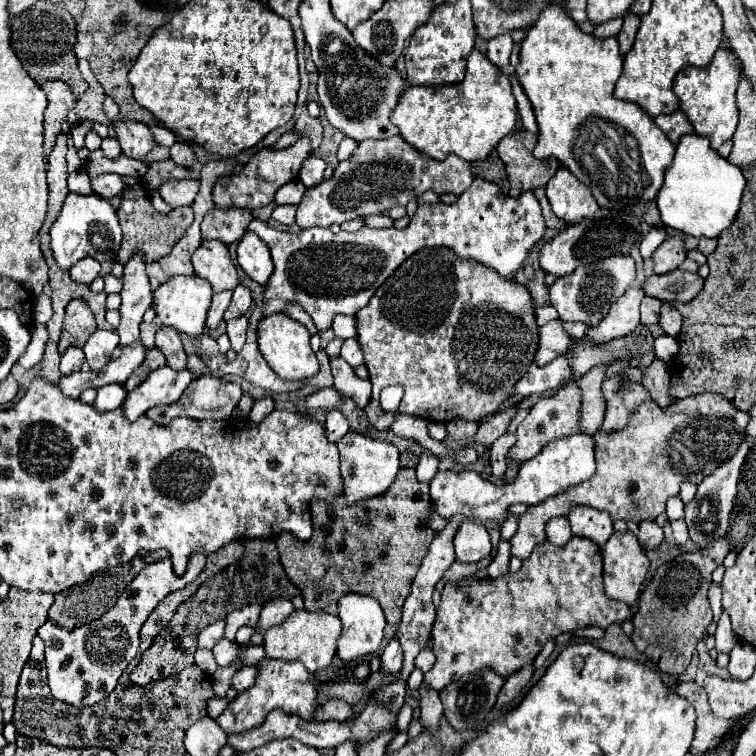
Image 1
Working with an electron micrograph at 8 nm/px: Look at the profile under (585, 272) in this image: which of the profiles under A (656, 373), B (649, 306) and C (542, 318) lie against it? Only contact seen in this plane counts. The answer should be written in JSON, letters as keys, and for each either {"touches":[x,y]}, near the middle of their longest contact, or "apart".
{"A":"apart","B":"apart","C":{"touches":[555,309]}}

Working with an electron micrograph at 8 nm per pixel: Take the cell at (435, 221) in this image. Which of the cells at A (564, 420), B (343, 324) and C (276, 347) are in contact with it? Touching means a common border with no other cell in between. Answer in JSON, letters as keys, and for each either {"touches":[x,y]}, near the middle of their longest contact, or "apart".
{"A":"apart","B":{"touches":[340,314]},"C":{"touches":[275,313]}}

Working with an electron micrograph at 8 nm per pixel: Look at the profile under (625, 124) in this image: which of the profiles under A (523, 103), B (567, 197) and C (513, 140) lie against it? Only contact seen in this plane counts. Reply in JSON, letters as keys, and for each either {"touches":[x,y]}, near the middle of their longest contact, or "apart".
{"A":{"touches":[529,100]},"B":{"touches":[581,183]},"C":{"touches":[543,159]}}

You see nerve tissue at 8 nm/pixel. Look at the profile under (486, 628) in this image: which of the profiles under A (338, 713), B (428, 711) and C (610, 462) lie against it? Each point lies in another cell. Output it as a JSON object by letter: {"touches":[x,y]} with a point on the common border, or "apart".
{"A":"apart","B":{"touches":[430,686]},"C":{"touches":[533,549]}}

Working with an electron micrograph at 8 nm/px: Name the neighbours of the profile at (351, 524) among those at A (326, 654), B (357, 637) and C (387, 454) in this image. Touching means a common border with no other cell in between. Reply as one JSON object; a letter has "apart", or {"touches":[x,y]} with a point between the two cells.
{"A":{"touches":[321,611]},"B":{"touches":[366,595]},"C":{"touches":[374,496]}}

